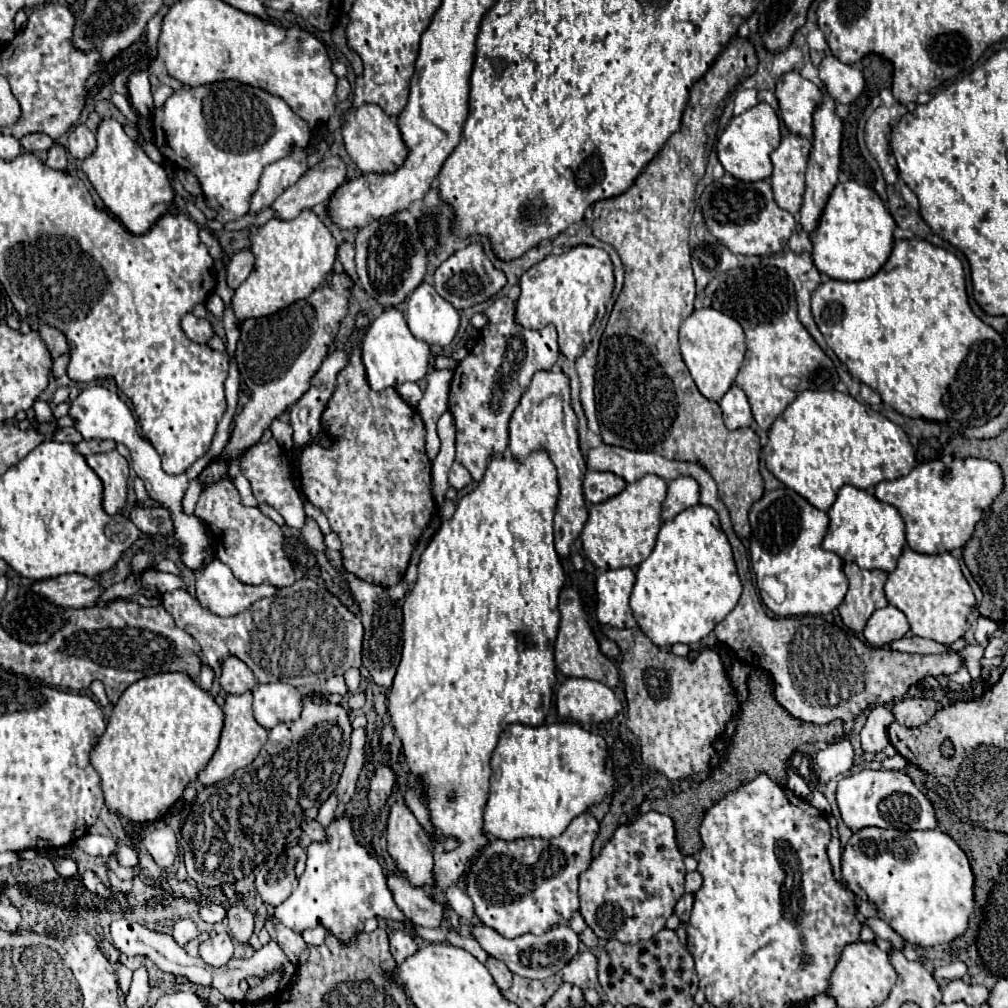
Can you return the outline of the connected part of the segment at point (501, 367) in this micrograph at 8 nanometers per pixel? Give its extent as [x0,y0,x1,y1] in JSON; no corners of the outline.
[450,297,560,481]

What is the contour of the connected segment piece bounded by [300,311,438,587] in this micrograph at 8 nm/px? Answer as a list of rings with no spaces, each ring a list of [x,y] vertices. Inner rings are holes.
[[[360,311],[354,321],[354,333],[350,335],[352,353],[348,365],[338,373],[336,391],[322,413],[322,427],[328,433],[332,445],[322,447],[310,443],[302,447],[300,453],[300,477],[304,495],[308,501],[320,509],[330,529],[342,541],[344,569],[360,577],[362,581],[376,583],[382,587],[392,587],[404,579],[410,555],[418,543],[418,537],[428,527],[428,523],[438,515],[438,505],[432,499],[432,461],[426,457],[424,449],[424,423],[418,411],[408,405],[402,397],[386,391],[372,391],[366,383],[366,371],[362,371],[362,351],[360,351],[360,329],[368,325],[368,315]]]

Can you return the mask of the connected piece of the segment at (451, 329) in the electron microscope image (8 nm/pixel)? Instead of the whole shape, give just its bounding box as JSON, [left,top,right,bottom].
[406,281,460,347]

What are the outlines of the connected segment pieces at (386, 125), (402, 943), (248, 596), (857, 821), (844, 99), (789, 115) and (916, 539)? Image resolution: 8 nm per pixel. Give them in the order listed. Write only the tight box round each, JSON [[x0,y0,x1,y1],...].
[[342,105,408,173],[390,929,418,963],[196,563,278,617],[836,769,936,829],[818,55,864,103],[776,73,824,139],[874,459,1004,553]]

